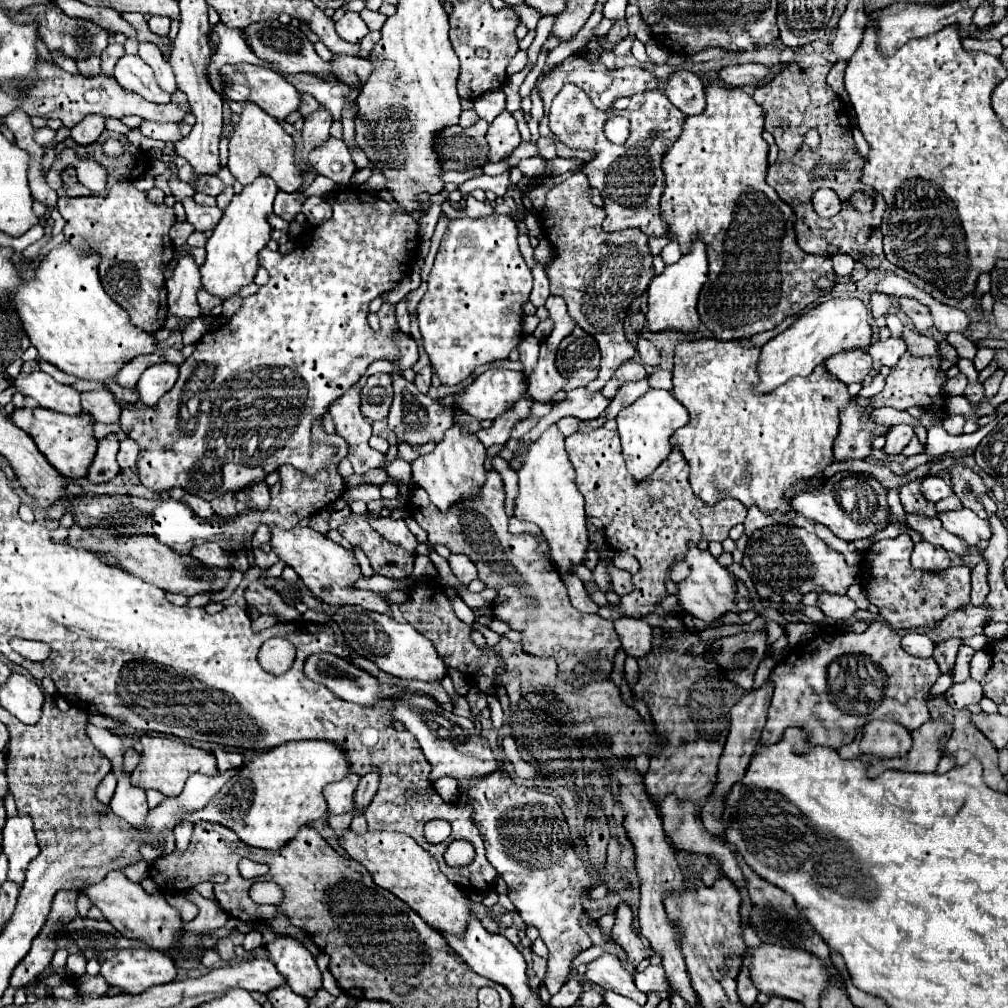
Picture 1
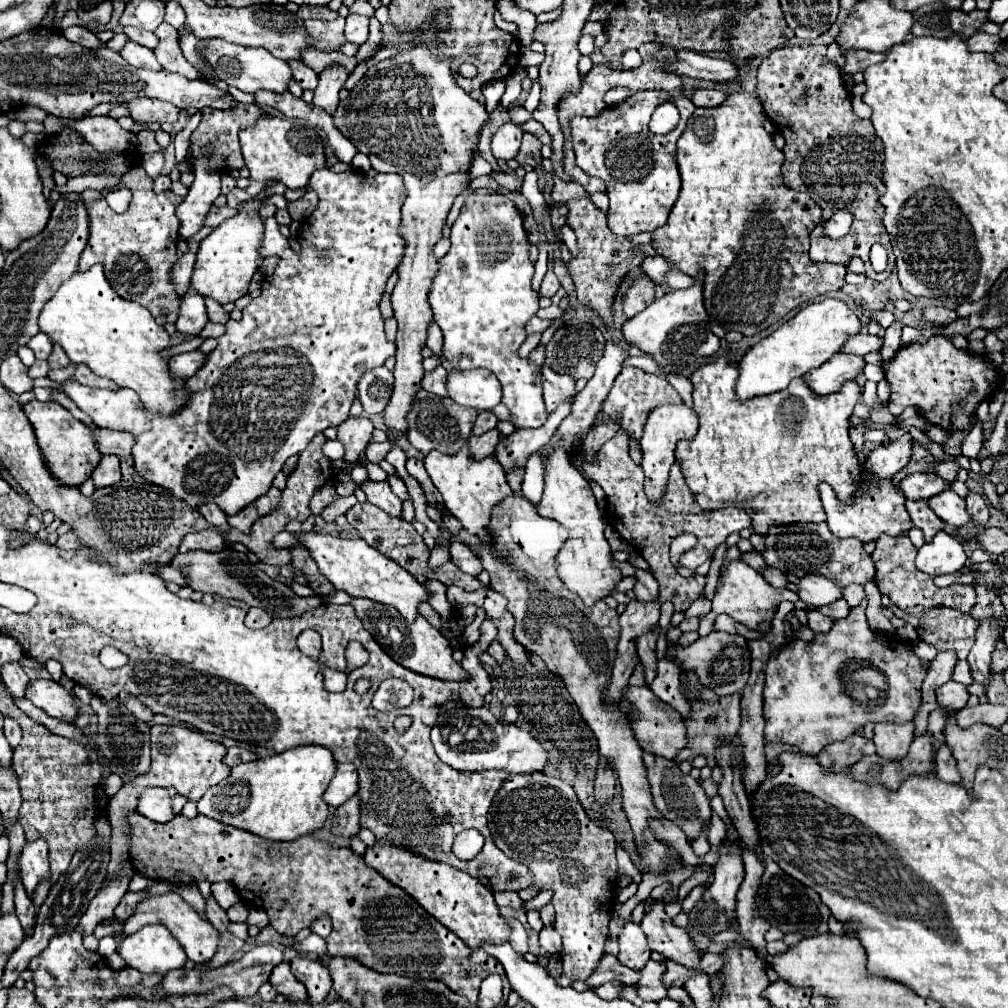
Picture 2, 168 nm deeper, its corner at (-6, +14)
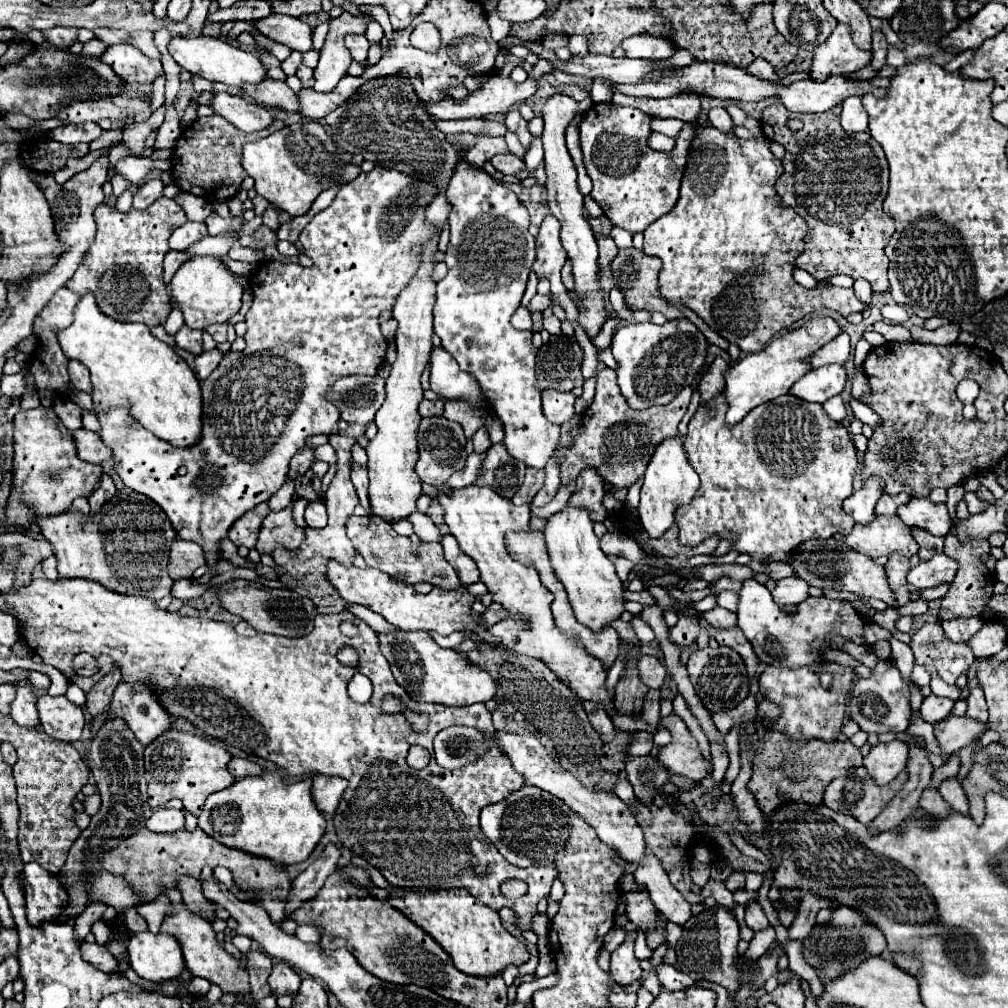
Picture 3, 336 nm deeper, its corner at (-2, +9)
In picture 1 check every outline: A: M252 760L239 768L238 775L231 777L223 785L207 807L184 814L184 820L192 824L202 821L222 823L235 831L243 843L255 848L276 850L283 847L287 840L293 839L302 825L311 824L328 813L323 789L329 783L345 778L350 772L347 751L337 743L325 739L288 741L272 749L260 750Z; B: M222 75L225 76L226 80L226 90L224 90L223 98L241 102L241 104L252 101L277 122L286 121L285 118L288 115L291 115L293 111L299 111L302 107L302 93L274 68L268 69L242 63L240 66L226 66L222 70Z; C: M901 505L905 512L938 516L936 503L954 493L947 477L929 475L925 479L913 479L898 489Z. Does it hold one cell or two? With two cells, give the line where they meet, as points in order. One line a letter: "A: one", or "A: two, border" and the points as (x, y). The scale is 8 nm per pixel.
A: one
B: one
C: two, border (924, 479), (921, 482), (921, 491), (935, 504)

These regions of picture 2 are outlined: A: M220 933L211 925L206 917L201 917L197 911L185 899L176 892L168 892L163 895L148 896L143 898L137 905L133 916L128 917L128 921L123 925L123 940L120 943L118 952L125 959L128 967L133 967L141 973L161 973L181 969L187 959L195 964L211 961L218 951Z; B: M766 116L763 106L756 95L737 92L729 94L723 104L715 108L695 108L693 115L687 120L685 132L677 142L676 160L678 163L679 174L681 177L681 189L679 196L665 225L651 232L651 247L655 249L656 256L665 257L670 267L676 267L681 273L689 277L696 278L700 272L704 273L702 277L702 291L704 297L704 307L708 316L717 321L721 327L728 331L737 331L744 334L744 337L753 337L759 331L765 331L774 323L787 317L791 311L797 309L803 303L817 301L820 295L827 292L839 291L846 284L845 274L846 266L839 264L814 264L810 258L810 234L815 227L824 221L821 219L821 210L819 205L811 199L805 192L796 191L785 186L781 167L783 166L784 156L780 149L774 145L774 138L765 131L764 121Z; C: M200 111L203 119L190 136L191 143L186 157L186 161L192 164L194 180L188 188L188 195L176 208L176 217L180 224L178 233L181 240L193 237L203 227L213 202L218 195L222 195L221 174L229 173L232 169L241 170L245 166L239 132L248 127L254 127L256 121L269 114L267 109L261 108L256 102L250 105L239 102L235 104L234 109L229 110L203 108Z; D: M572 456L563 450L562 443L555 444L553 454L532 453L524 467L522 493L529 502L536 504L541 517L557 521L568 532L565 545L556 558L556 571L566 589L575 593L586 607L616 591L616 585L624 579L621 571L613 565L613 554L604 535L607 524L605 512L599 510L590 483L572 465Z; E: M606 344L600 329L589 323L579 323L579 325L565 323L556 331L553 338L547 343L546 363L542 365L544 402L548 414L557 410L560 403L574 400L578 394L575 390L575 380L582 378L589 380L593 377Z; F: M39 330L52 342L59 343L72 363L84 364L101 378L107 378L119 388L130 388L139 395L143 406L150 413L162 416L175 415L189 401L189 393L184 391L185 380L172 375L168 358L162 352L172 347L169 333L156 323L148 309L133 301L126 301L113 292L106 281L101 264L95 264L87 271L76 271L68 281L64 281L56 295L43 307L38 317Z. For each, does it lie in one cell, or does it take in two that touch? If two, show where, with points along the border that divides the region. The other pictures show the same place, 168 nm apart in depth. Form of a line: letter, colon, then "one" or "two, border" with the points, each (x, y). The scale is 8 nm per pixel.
A: two, border (123, 935), (131, 934), (147, 924), (160, 923), (171, 933), (188, 958)
B: one
C: two, border (194, 164), (194, 161), (199, 156), (205, 155), (207, 157), (207, 170), (220, 174)
D: two, border (542, 455), (543, 489), (540, 500), (536, 504)
E: two, border (545, 364), (549, 365), (556, 372), (570, 374), (576, 379)
F: one

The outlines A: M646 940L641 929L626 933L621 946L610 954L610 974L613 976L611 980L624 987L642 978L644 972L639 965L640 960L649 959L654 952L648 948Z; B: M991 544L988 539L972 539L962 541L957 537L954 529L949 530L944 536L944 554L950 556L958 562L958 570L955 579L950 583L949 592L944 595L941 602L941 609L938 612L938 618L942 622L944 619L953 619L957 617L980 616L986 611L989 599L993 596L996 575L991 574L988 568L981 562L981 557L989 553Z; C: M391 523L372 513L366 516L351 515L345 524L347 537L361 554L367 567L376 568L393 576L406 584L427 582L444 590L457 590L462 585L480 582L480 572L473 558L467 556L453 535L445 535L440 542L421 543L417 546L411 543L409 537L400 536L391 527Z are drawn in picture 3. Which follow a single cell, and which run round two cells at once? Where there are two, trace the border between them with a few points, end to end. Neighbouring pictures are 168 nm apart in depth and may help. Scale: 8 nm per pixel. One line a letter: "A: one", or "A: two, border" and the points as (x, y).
A: two, border (638, 929), (632, 950), (634, 956), (639, 961)
B: one
C: two, border (440, 542), (444, 558), (456, 572), (462, 584)

